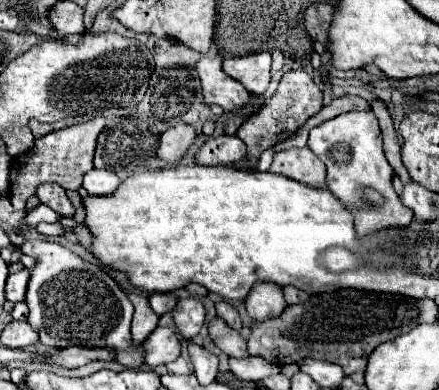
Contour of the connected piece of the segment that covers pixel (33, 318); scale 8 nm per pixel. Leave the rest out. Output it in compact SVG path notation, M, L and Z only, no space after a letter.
M25 241L21 251L37 259L37 265L31 269L25 303L29 307L27 323L39 333L45 347L105 347L115 351L115 361L127 369L145 365L145 347L143 343L135 345L129 331L133 305L105 269L87 263L59 243Z

